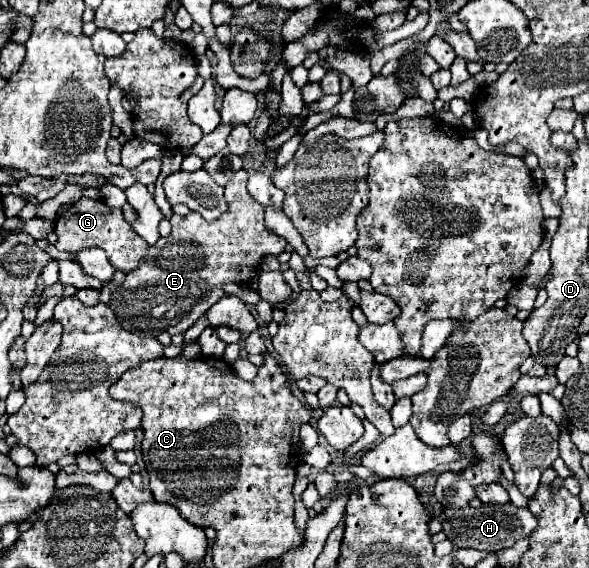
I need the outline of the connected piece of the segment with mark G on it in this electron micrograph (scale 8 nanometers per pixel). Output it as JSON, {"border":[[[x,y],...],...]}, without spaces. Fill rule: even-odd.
{"border":[[[80,198],[78,202],[74,202],[66,214],[56,218],[56,248],[58,250],[66,250],[66,252],[80,252],[84,248],[92,248],[98,246],[108,254],[110,264],[116,270],[124,270],[124,272],[132,272],[138,262],[142,262],[148,254],[148,244],[132,230],[132,226],[124,220],[122,208],[110,208],[108,204],[104,204],[102,200],[90,200],[90,198]]]}

